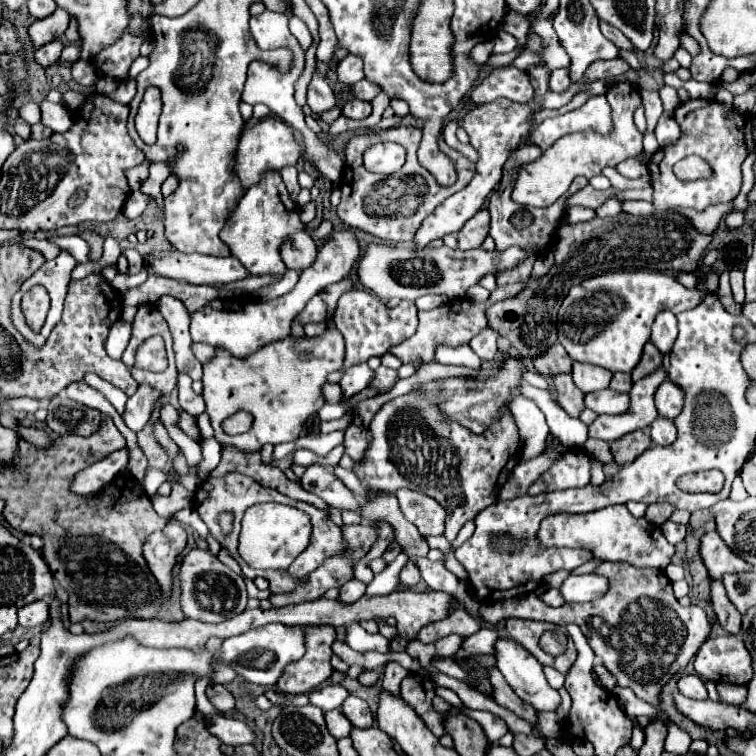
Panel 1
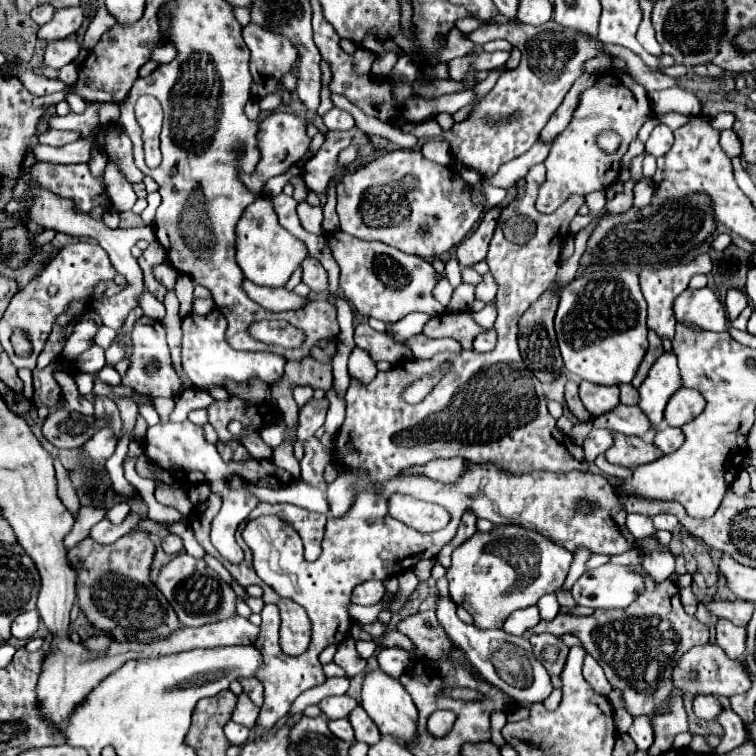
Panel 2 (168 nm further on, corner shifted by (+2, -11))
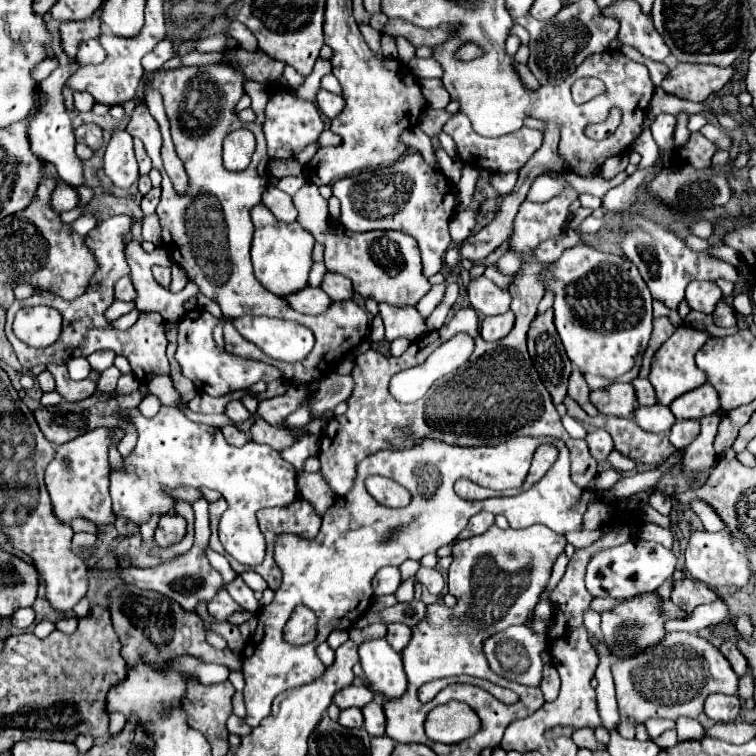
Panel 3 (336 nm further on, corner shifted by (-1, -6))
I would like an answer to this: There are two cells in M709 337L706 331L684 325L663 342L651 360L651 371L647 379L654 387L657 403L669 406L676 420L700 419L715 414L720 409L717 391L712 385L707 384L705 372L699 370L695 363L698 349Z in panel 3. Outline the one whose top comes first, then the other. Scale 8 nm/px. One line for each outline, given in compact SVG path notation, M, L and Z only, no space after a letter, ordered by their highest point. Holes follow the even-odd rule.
M684 325L682 328L676 329L658 348L654 359L651 360L651 371L647 376L648 381L654 387L657 403L669 406L682 394L707 383L705 372L696 366L695 355L709 337L710 335L706 331Z
M704 383L676 398L669 407L676 420L688 420L715 414L720 404L717 391L712 385Z

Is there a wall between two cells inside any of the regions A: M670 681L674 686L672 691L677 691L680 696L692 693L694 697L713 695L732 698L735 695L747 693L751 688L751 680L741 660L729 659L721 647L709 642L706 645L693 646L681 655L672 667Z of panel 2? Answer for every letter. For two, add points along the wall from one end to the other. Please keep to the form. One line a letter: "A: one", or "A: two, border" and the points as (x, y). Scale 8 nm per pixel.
A: one

